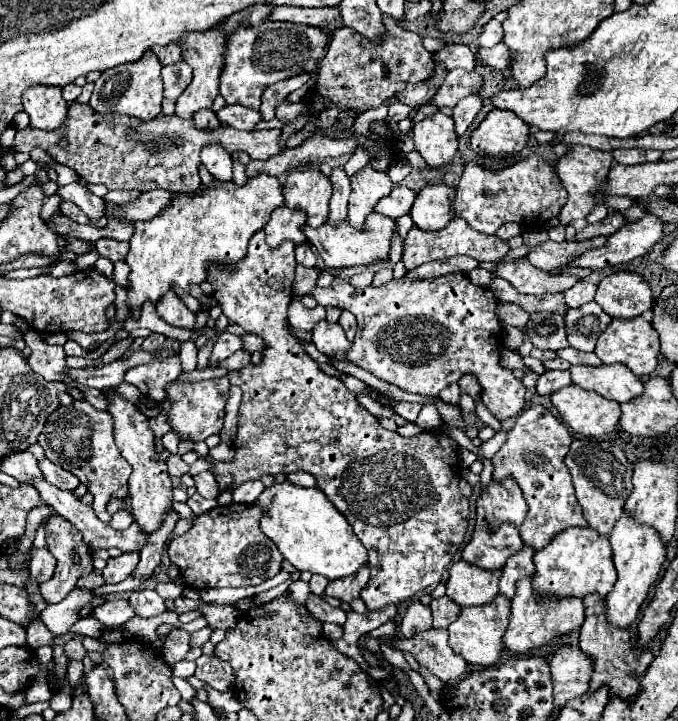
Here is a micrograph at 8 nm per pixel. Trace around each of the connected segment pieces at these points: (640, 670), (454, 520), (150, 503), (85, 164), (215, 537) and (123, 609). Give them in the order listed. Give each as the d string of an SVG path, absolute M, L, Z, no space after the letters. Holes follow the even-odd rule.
M586 597L584 599L584 607L586 607L586 621L582 625L582 643L580 649L584 649L584 653L592 659L594 663L594 671L590 677L590 693L598 691L600 687L608 685L610 687L610 697L620 697L622 701L632 699L638 689L640 689L640 681L646 675L648 665L652 663L652 651L644 651L644 653L634 653L632 645L630 645L630 633L628 629L612 629L608 625L608 621L604 621L604 597Z
M256 231L248 243L248 253L240 261L234 273L210 271L210 283L214 285L214 297L218 299L224 315L238 323L246 333L254 333L264 339L262 361L248 365L240 371L230 371L228 379L244 391L238 415L236 455L232 461L214 461L212 455L200 457L212 463L214 475L232 475L232 483L226 491L236 489L246 481L260 479L264 475L288 475L294 471L306 471L314 475L318 487L334 503L334 507L348 519L358 539L368 549L368 567L372 571L368 585L362 589L360 599L370 611L384 609L388 605L400 605L414 595L424 593L430 585L440 583L446 567L452 563L452 555L464 541L469 500L458 489L458 469L454 439L442 429L436 433L423 431L416 437L403 437L397 432L384 429L374 415L360 407L356 395L346 385L326 375L318 363L304 351L304 343L292 333L288 323L288 305L292 301L294 285L294 247L292 241L284 241L278 249L268 249L264 231Z
M108 395L108 401L112 401L112 409L108 409L108 413L116 419L116 427L114 427L114 439L116 445L120 449L120 453L124 455L124 459L132 465L132 475L130 475L130 507L134 513L134 521L140 525L140 529L144 529L146 533L154 533L162 527L164 523L164 515L174 511L172 509L172 489L174 483L168 475L168 465L162 459L156 459L158 449L156 449L156 437L148 425L148 417L144 417L136 405L122 401L120 397L112 397Z
M70 105L68 119L54 131L33 127L17 130L13 141L16 152L29 153L39 147L58 163L72 167L88 183L102 183L108 189L166 189L174 193L190 193L200 187L200 151L206 145L220 145L228 153L246 151L252 159L266 159L280 153L278 145L280 129L268 131L236 131L232 127L220 127L216 131L200 129L194 121L184 121L176 115L158 115L152 121L140 121L124 117L124 121L110 121L96 115L88 105ZM65 140L68 149L59 146Z
M260 505L214 507L212 511L198 515L192 527L170 541L170 561L178 565L188 587L242 587L260 585L272 579L282 569L282 553L260 529L262 509Z
M116 599L116 601L104 601L102 605L94 607L92 609L92 617L98 619L100 623L104 623L106 627L120 627L128 619L134 617L134 611L128 605L128 601Z

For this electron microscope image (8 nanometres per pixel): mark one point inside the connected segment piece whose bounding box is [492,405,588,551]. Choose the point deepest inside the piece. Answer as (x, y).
(533, 455)

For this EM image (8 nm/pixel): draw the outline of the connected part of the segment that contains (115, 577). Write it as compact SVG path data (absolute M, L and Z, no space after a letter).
M122 553L116 559L108 559L106 569L102 571L106 583L124 581L132 573L132 569L136 569L136 561L138 561L138 553Z

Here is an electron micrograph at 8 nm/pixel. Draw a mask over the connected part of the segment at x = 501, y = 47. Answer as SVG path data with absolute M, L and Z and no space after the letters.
M498 43L492 49L480 49L478 51L478 61L482 65L490 65L494 69L504 71L504 69L508 69L508 61L510 61L508 47L504 43Z

